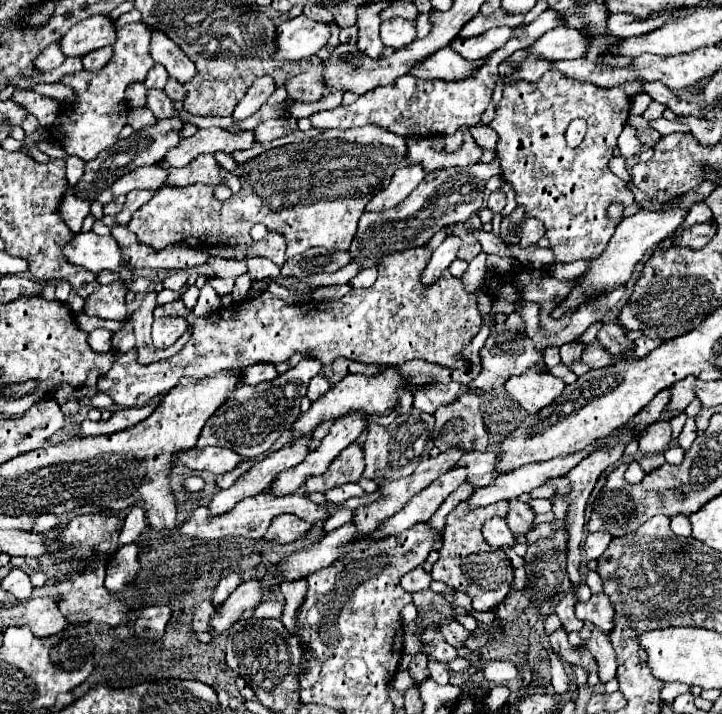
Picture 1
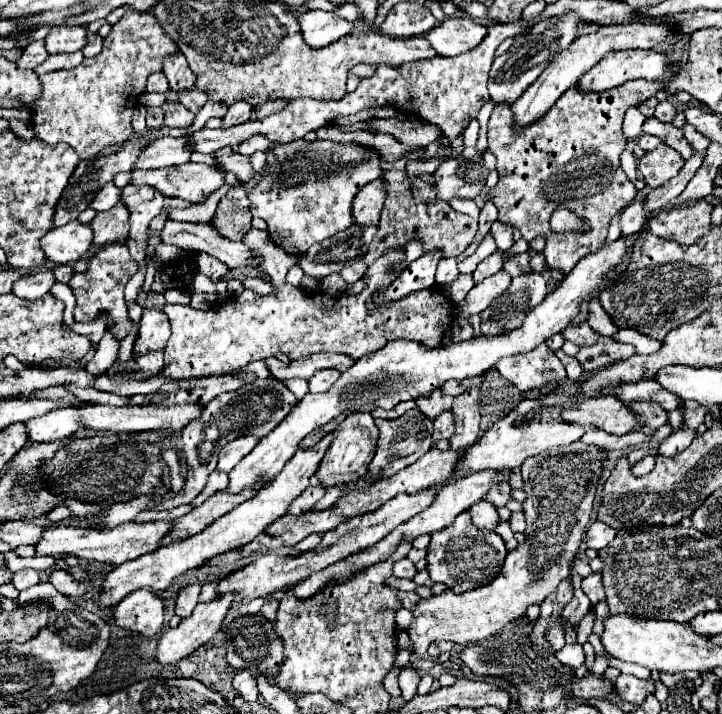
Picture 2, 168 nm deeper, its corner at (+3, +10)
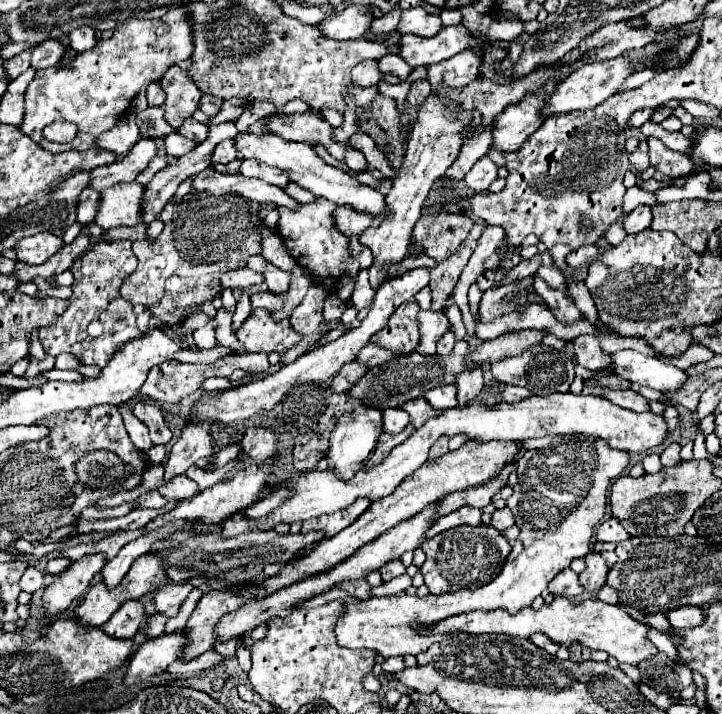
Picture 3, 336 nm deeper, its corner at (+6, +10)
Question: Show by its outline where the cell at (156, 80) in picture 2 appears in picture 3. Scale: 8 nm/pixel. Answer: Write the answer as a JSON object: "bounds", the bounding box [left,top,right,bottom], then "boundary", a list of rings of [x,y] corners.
{"bounds":[147,82,165,106],"boundary":[[[151,82],[147,88],[147,104],[149,106],[163,106],[165,102],[165,92],[157,82]]]}

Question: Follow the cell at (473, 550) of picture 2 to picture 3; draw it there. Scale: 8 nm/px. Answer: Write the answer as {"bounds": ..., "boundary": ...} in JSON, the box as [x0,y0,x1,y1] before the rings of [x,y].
{"bounds":[421,526,511,596],"boundary":[[[457,526],[433,536],[431,540],[425,540],[423,552],[427,554],[427,560],[421,566],[421,574],[429,592],[437,596],[463,588],[475,590],[483,584],[489,584],[499,574],[499,568],[503,568],[503,560],[507,560],[511,544],[493,526]]]}

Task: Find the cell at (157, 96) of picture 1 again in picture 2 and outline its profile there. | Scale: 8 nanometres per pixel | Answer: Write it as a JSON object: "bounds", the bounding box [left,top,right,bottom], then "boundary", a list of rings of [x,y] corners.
{"bounds":[162,102,194,128],"boundary":[[[164,102],[162,110],[164,110],[164,124],[168,128],[172,128],[172,126],[186,128],[194,120],[194,114],[190,110],[186,110],[180,102]]]}

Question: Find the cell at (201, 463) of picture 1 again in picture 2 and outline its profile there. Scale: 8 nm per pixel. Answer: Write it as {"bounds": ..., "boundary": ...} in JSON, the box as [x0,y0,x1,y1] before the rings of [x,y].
{"bounds":[218,436,258,474],"boundary":[[[240,436],[240,438],[232,440],[230,444],[226,444],[222,448],[222,452],[218,454],[218,470],[228,474],[248,452],[252,452],[252,448],[256,444],[258,444],[258,440],[254,436]]]}

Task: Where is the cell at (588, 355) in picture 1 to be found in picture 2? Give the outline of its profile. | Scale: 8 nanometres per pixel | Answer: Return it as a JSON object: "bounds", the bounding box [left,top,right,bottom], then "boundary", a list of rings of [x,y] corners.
{"bounds":[564,322,598,346],"boundary":[[[584,322],[580,326],[568,326],[564,330],[564,338],[578,346],[586,346],[586,344],[594,344],[594,340],[598,340],[598,334],[592,332],[592,328]]]}

